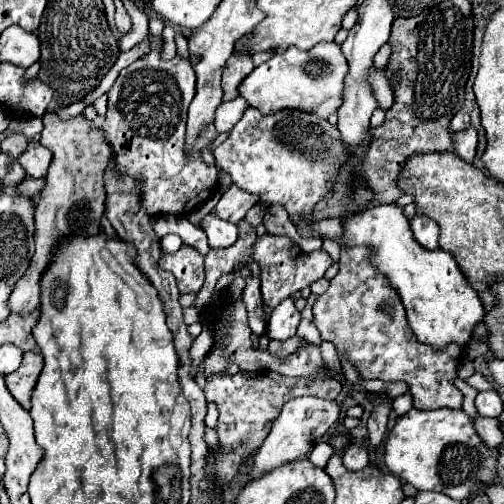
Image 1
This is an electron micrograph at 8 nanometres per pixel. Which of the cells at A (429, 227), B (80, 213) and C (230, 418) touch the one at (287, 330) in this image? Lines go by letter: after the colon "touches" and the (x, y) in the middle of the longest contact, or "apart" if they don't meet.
A: apart
B: apart
C: apart

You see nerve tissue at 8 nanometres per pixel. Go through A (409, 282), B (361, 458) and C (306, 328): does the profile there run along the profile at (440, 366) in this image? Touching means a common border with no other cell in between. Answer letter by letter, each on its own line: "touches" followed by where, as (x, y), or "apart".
A: touches (400, 301)
B: apart
C: touches (313, 319)

